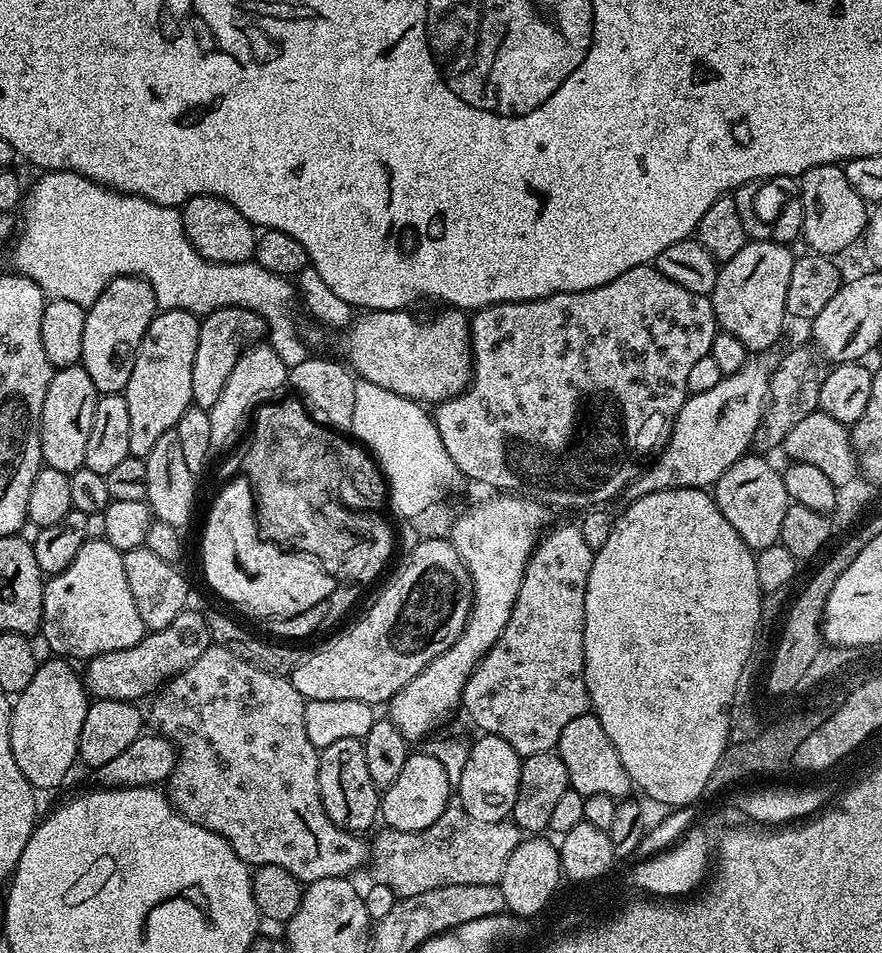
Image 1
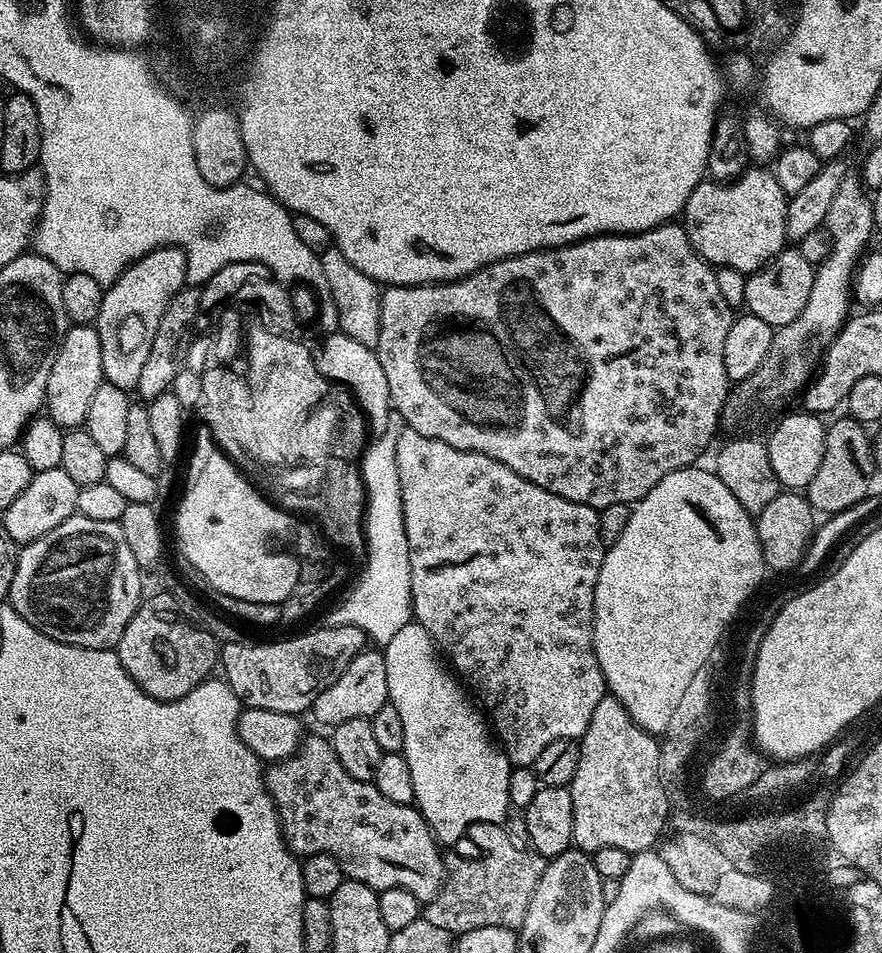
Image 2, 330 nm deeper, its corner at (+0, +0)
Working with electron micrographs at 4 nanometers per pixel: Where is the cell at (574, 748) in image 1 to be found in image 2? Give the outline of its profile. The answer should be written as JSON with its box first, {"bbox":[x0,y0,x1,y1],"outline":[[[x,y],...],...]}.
{"bbox":[570,694,652,853],"outline":[[[605,694],[602,702],[598,702],[594,714],[590,717],[590,726],[586,726],[586,734],[578,743],[578,770],[574,770],[574,778],[570,785],[574,802],[574,834],[573,845],[579,851],[594,853],[602,850],[602,846],[618,846],[618,850],[630,853],[647,852],[648,849],[648,737],[652,733],[642,730],[630,718],[626,706],[617,696]]]}

